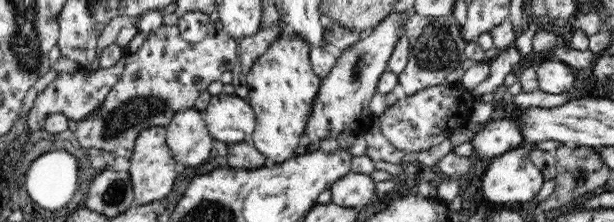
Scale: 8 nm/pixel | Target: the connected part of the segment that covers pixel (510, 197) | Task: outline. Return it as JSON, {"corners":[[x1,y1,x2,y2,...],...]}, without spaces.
{"corners":[[520,146,490,160,482,179,482,189,486,199,494,203,526,203,532,202,543,183,542,171,530,159,529,147]]}

